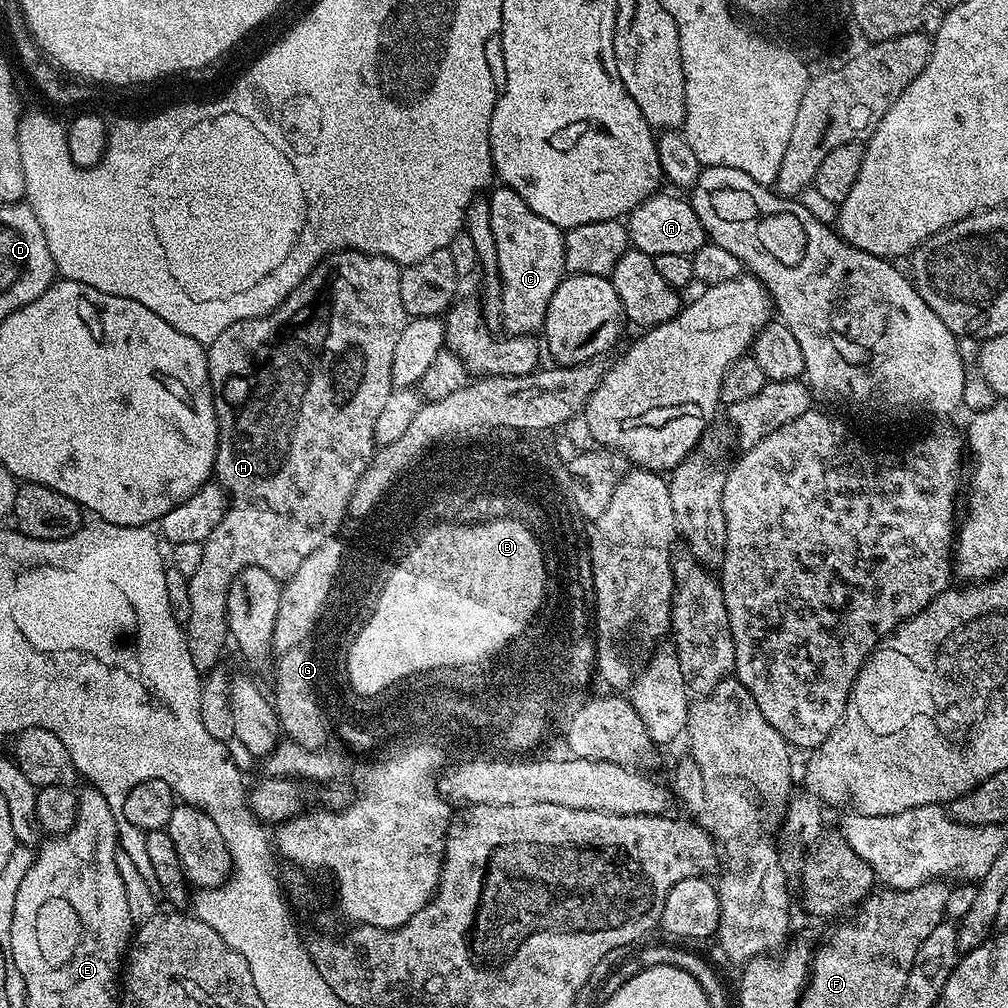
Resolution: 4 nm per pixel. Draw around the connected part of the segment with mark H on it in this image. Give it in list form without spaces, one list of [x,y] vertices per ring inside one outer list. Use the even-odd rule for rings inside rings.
[[[345,250],[342,252],[332,252],[325,260],[321,260],[320,264],[312,271],[307,278],[303,280],[296,289],[285,298],[281,304],[264,316],[258,318],[250,318],[242,322],[234,322],[234,326],[226,326],[226,330],[222,330],[222,334],[218,334],[218,338],[214,338],[214,342],[207,345],[208,353],[208,373],[210,374],[210,386],[212,387],[212,397],[214,398],[214,410],[216,411],[216,421],[218,422],[218,450],[216,451],[216,467],[214,469],[215,483],[219,484],[225,492],[228,493],[228,509],[222,518],[222,522],[218,522],[218,526],[214,526],[214,530],[204,540],[202,550],[202,563],[198,566],[198,570],[194,570],[194,574],[188,577],[188,585],[190,586],[190,622],[186,626],[186,635],[188,638],[188,649],[190,650],[190,658],[194,658],[194,666],[202,674],[208,674],[213,671],[212,668],[220,660],[220,655],[224,652],[224,636],[226,640],[226,617],[228,615],[228,595],[230,594],[230,582],[234,582],[234,578],[242,570],[247,568],[261,568],[266,570],[266,574],[277,578],[289,578],[295,573],[296,568],[300,567],[303,560],[314,553],[317,549],[319,540],[324,540],[324,532],[329,532],[330,524],[334,519],[335,512],[341,508],[343,500],[348,500],[348,476],[357,476],[358,470],[364,468],[361,464],[363,450],[368,443],[369,437],[372,434],[372,419],[375,412],[380,412],[380,404],[382,398],[388,396],[388,379],[392,377],[392,367],[394,366],[394,346],[398,342],[398,338],[402,334],[402,330],[408,325],[410,319],[408,311],[402,306],[402,286],[400,285],[401,265],[395,264],[390,258],[382,258],[381,256],[371,256],[365,252],[354,252]]]

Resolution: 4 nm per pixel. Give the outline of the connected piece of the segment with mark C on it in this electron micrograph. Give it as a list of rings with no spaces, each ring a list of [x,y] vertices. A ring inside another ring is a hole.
[[[494,188],[486,213],[492,219],[493,240],[497,244],[500,323],[508,336],[536,336],[543,329],[550,298],[554,298],[554,290],[566,275],[564,232],[554,222],[534,214],[513,188]]]

